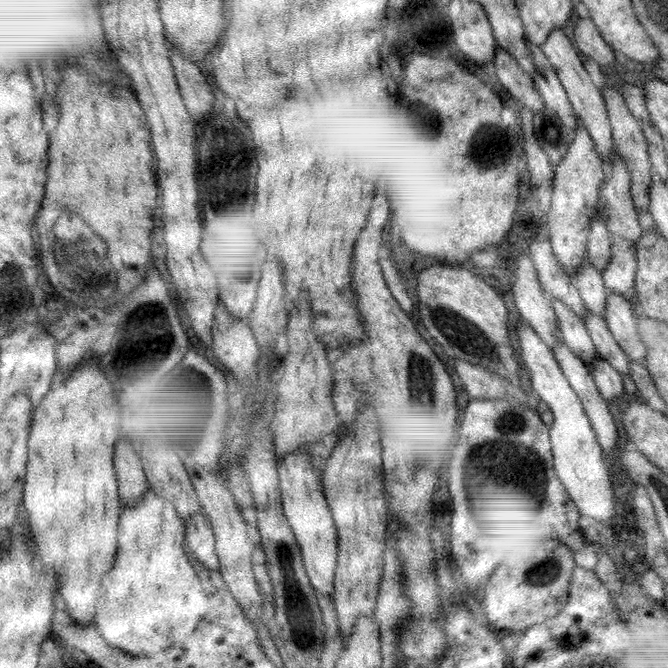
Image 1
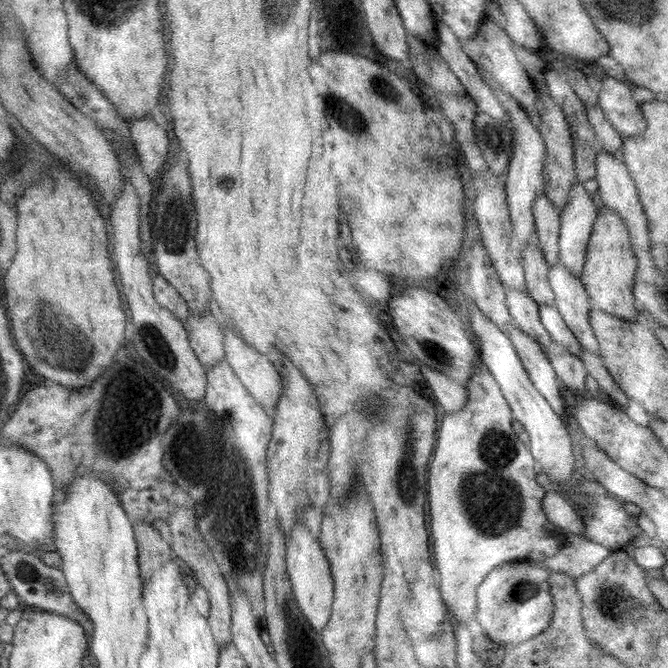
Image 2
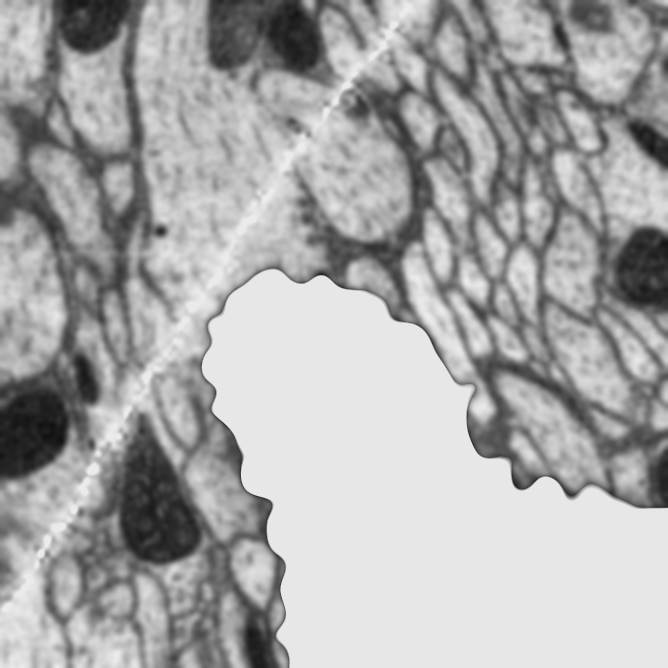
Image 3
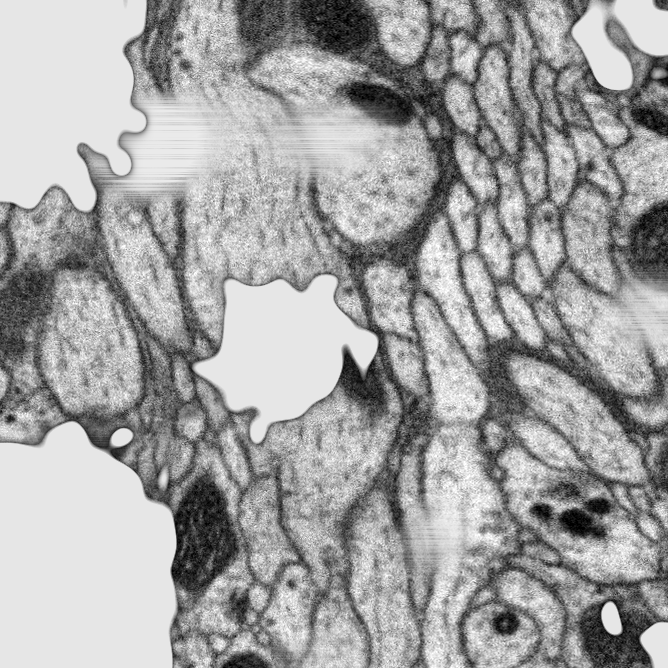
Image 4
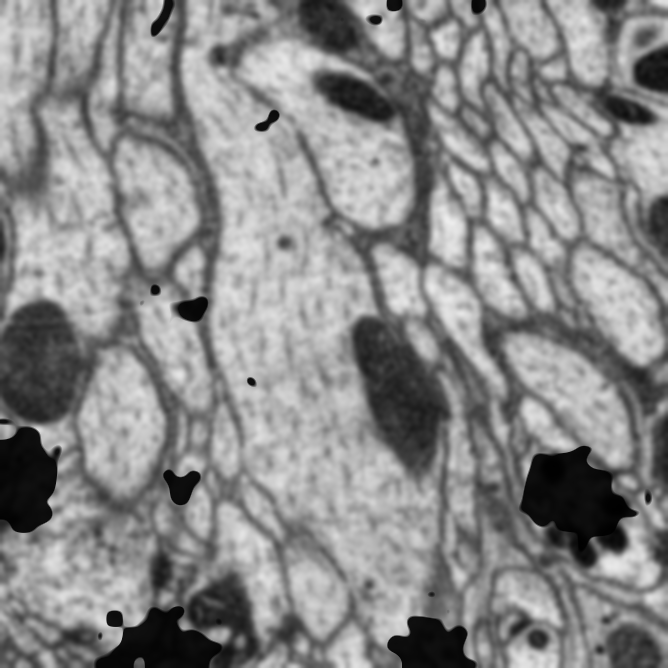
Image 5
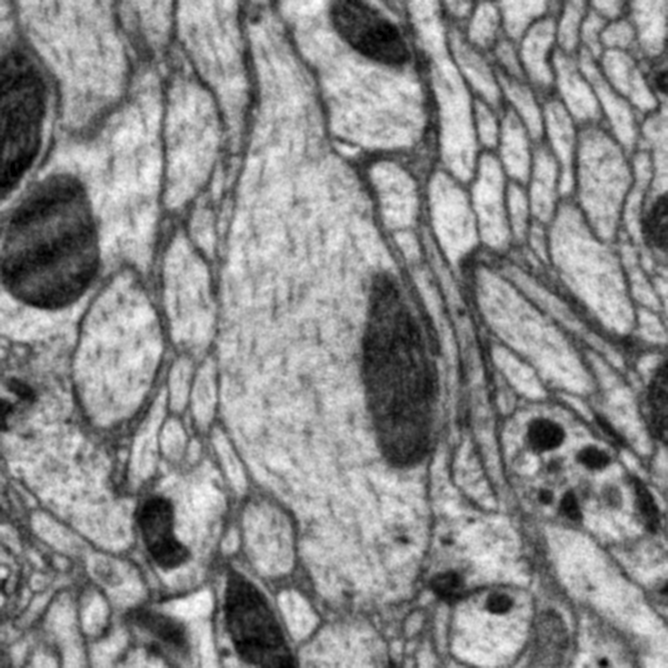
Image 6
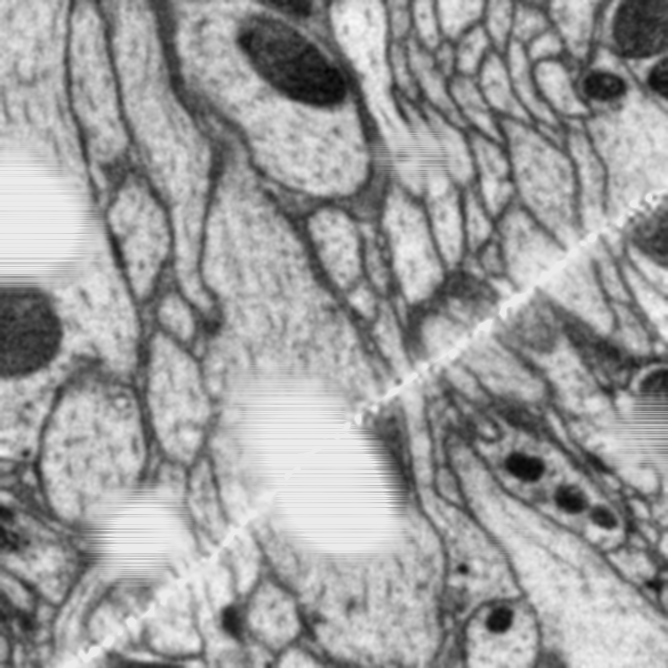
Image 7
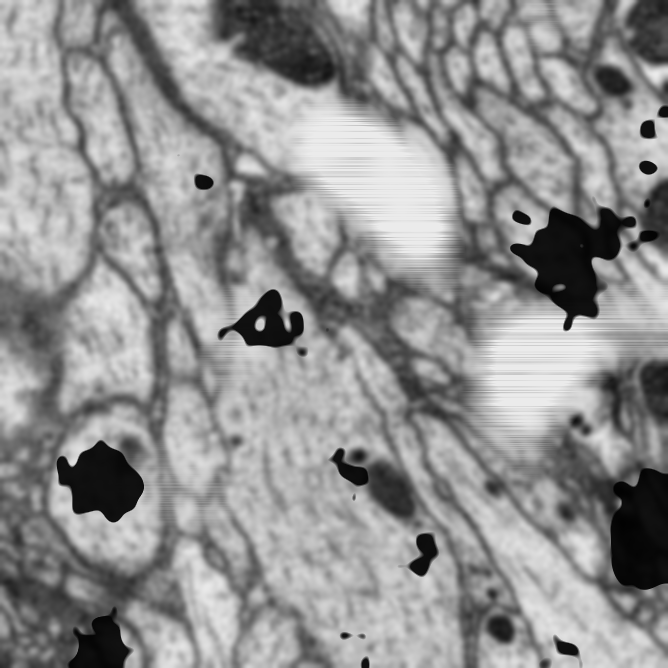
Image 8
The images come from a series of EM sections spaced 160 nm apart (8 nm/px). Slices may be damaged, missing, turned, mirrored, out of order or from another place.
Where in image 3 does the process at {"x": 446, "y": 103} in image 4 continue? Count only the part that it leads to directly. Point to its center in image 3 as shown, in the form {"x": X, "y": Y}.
{"x": 419, "y": 116}

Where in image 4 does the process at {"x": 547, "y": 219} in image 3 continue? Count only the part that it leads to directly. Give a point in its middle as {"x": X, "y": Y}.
{"x": 562, "y": 167}

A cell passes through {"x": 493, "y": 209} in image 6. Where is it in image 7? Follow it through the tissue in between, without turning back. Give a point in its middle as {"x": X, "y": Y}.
{"x": 441, "y": 197}

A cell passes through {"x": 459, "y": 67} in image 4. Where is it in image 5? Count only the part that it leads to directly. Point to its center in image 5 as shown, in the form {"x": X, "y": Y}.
{"x": 447, "y": 36}

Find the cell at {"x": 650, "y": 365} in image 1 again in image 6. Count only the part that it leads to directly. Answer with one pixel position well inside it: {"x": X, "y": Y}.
{"x": 588, "y": 268}

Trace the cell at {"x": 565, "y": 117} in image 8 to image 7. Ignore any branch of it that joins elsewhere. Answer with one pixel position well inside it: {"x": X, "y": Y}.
{"x": 591, "y": 174}

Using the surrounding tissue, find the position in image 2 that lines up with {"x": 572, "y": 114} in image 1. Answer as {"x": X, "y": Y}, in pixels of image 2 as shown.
{"x": 528, "y": 129}

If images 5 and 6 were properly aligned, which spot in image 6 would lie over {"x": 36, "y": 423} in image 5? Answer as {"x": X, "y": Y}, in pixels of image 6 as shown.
{"x": 32, "y": 306}

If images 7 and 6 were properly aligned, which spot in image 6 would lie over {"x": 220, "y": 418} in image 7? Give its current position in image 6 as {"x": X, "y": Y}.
{"x": 226, "y": 356}

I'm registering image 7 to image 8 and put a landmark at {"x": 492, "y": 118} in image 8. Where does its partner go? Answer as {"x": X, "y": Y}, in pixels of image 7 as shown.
{"x": 486, "y": 118}

